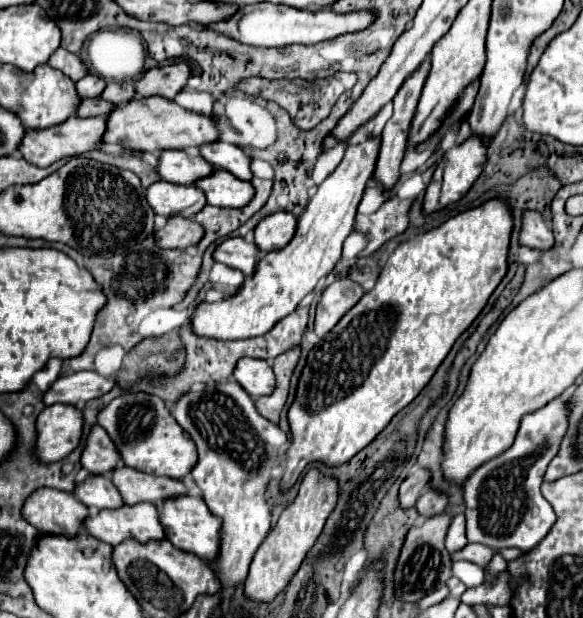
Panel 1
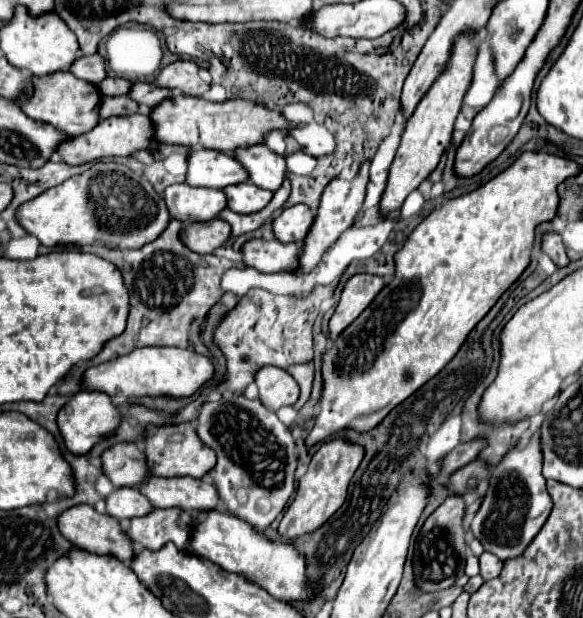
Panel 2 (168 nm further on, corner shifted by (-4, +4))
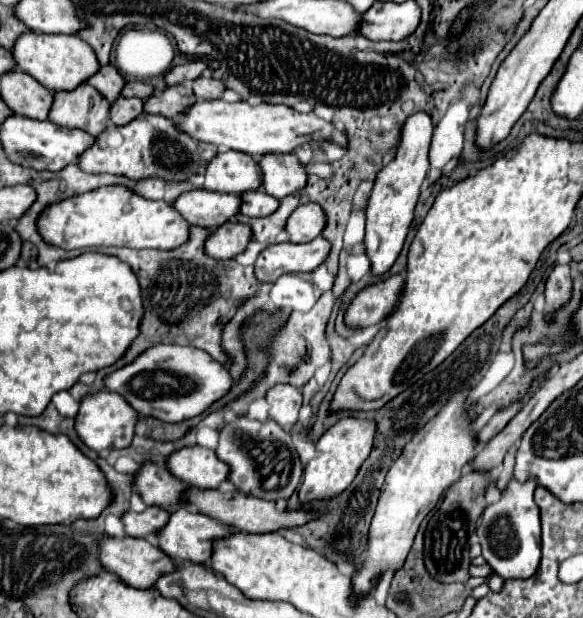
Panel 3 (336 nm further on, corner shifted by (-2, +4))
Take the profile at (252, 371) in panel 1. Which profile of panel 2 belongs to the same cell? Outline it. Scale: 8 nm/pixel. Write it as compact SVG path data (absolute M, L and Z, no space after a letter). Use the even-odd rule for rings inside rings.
M262 366L256 372L254 382L260 390L260 402L268 410L278 410L282 406L294 404L298 400L298 384L296 380L282 368Z

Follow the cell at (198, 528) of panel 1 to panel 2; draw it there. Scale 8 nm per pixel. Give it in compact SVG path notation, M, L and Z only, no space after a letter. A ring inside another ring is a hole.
M222 510L196 512L192 516L192 532L190 532L188 548L196 556L204 556L228 572L244 574L250 582L268 590L278 600L284 602L300 600L300 598L306 600L312 596L312 592L306 590L308 580L306 580L304 556L292 544L266 540L264 534L254 532L252 526L248 526L244 520L228 512Z

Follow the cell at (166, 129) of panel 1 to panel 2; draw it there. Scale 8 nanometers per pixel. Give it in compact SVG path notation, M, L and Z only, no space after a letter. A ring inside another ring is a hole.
M174 96L162 100L150 110L150 122L154 128L154 140L158 144L182 144L188 148L212 148L212 150L234 150L262 142L262 136L270 130L288 130L288 120L278 110L262 108L252 100L226 100L208 102L194 96Z

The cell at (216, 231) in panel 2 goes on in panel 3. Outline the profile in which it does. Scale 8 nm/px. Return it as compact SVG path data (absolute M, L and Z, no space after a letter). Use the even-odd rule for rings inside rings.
M228 222L214 230L214 234L208 238L208 254L216 260L230 260L242 254L252 240L252 228L248 224L240 222Z

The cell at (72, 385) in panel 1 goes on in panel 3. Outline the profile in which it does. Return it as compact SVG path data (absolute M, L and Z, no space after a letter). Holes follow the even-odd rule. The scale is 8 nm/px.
M158 344L140 354L132 364L106 376L106 388L124 396L140 416L152 416L170 424L200 416L216 400L226 396L230 386L230 372L208 352L194 346Z

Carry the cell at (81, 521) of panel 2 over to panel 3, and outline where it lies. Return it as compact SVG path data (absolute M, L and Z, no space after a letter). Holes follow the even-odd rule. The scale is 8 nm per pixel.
M106 536L104 544L100 546L100 562L104 564L106 570L110 570L112 574L120 576L120 580L124 580L126 584L132 584L132 588L154 588L156 580L164 574L170 574L176 570L174 560L164 554L156 544L150 544L144 538L112 538Z

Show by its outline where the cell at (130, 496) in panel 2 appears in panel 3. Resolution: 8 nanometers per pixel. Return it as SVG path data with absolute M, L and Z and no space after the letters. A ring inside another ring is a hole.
M146 508L144 512L132 512L128 510L122 516L124 528L128 532L128 536L132 538L146 538L156 534L158 530L162 530L170 520L170 512L166 512L164 508Z

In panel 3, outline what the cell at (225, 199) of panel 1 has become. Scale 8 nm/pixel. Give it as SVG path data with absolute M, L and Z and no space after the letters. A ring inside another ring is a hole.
M248 192L242 196L242 214L244 216L250 216L250 218L264 218L264 216L270 216L278 210L280 206L280 200L268 196L266 192Z

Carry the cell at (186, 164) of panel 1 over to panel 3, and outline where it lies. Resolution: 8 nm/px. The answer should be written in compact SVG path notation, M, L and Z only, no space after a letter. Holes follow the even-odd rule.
M228 150L216 154L216 158L206 166L204 186L208 190L228 194L244 194L250 190L258 190L262 186L260 164L254 156L246 152Z

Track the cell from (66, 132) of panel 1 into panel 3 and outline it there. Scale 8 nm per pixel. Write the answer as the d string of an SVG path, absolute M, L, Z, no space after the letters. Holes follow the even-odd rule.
M144 112L126 126L108 126L96 136L96 144L80 156L78 166L90 174L120 174L130 180L156 176L164 182L186 182L198 174L200 142L182 132L174 120Z

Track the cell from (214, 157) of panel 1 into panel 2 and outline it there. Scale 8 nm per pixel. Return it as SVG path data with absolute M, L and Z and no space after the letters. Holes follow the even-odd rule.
M254 144L248 148L236 148L232 154L248 172L248 180L258 188L272 190L278 188L286 174L284 156L272 152L264 144Z

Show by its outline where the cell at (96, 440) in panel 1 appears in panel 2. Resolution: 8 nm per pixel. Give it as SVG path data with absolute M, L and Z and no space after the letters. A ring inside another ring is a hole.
M116 442L100 456L102 472L114 486L142 484L148 476L144 450L134 442Z

